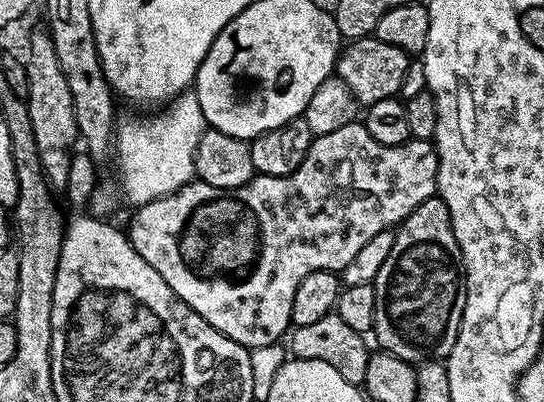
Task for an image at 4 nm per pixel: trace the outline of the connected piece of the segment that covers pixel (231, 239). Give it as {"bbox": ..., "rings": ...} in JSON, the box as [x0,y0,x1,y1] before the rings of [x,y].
{"bbox":[129,121,439,348],"rings":[[[353,121],[345,124],[345,128],[337,128],[337,132],[314,135],[309,152],[305,152],[305,160],[301,160],[299,167],[291,174],[285,176],[256,174],[254,178],[241,184],[241,188],[213,188],[213,184],[192,180],[172,194],[167,194],[163,198],[154,198],[134,211],[136,214],[131,218],[129,237],[139,255],[150,266],[157,268],[157,272],[161,272],[161,280],[165,280],[165,284],[169,284],[169,288],[173,288],[177,297],[185,304],[189,304],[189,308],[193,308],[205,321],[213,324],[217,332],[229,336],[229,340],[237,340],[237,344],[248,348],[273,345],[282,339],[283,333],[283,337],[288,333],[291,326],[293,296],[297,296],[297,284],[301,284],[301,280],[313,272],[322,270],[342,272],[369,240],[378,233],[398,227],[399,223],[407,219],[421,203],[436,197],[438,171],[439,157],[435,151],[434,141],[411,138],[396,146],[377,144],[377,140],[369,136],[366,125]]]}

